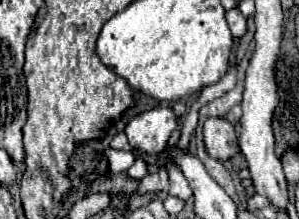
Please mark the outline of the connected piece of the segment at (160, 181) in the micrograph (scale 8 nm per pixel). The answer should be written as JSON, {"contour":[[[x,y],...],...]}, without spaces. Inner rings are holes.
{"contour":[[[161,168],[157,174],[147,174],[137,190],[131,194],[131,196],[141,196],[141,194],[147,194],[147,192],[153,192],[153,194],[159,194],[159,192],[167,192],[169,190],[169,174],[167,174],[167,168]]]}

